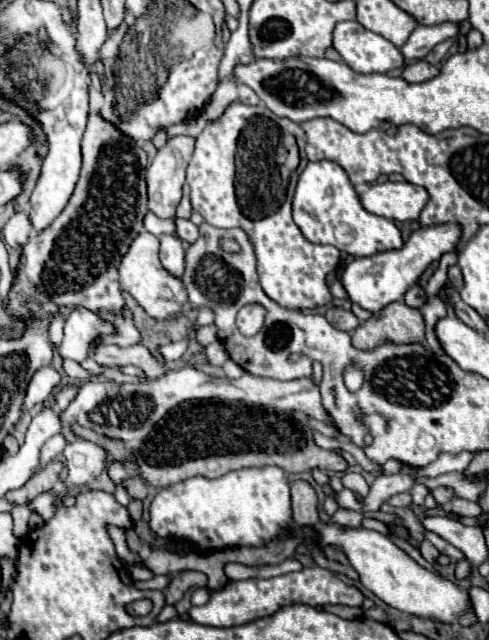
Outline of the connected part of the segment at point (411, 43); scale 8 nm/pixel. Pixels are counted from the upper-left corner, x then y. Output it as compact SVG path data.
M445 22L445 24L439 24L439 26L417 26L409 40L403 44L401 48L401 54L407 58L407 60L421 60L425 58L439 42L447 40L447 38L453 38L457 36L459 32L459 24L453 24L453 22Z

